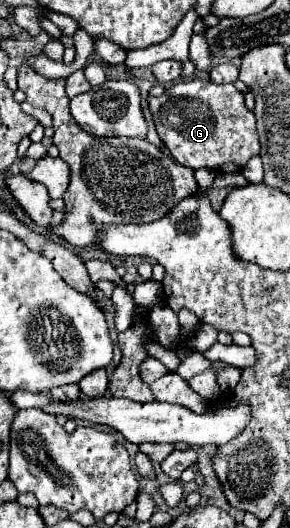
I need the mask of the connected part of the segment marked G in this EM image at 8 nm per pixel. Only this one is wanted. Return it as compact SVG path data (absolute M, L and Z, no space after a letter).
M211 80L179 82L159 98L149 96L149 108L159 138L181 166L209 168L223 174L241 172L249 158L259 154L255 116L245 108L245 98L233 84L215 84Z

